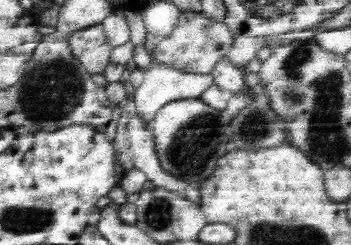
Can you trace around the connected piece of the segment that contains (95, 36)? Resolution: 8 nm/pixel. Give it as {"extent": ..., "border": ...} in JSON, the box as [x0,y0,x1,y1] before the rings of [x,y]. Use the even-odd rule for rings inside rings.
{"extent":[68,24,113,75],"border":[[[102,24],[81,29],[68,36],[69,47],[74,58],[92,75],[102,73],[107,64],[113,46],[106,39]]]}

